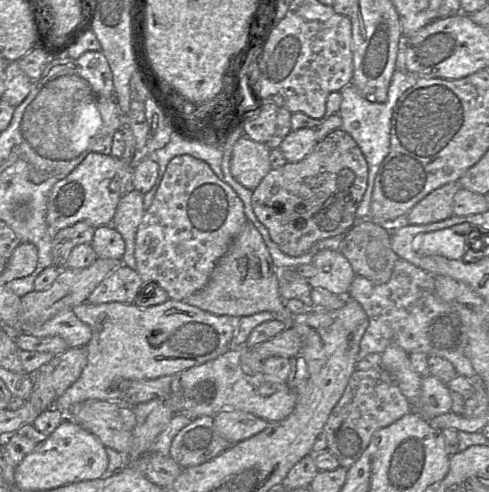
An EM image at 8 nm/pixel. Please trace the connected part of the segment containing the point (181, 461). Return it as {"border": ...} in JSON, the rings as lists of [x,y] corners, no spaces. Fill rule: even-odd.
{"border":[[[212,416],[192,419],[172,440],[169,456],[181,467],[188,468],[203,464],[232,444],[217,433]]]}

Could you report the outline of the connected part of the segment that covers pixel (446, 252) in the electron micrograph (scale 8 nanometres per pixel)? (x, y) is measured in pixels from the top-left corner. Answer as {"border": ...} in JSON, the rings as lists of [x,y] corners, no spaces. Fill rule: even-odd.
{"border":[[[461,224],[450,228],[419,234],[413,241],[413,248],[422,255],[439,255],[448,259],[463,259],[468,248],[464,238],[472,238],[470,225]]]}

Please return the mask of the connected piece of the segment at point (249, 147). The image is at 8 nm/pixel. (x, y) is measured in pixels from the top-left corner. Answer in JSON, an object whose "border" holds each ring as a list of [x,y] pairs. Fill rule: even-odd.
{"border":[[[244,133],[232,150],[230,171],[233,178],[245,188],[254,191],[272,169],[270,151],[266,143],[253,141]]]}

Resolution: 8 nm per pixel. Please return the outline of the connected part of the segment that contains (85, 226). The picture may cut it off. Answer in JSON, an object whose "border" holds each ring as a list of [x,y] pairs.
{"border":[[[77,222],[56,232],[52,240],[52,266],[67,268],[66,262],[72,249],[80,244],[91,244],[94,230],[87,222]]]}

